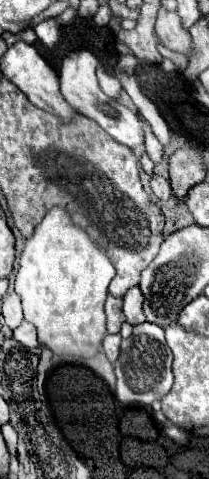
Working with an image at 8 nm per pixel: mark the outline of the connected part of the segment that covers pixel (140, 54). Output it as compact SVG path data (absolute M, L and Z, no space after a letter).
M136 20L136 28L132 32L120 32L118 42L124 42L136 58L146 62L156 62L156 38L154 38L154 20Z

